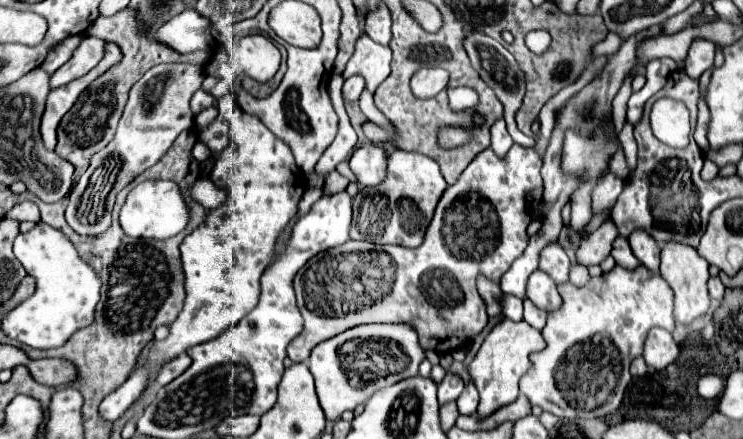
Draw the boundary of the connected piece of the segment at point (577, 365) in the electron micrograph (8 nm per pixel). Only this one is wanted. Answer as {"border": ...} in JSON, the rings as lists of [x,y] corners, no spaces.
{"border":[[[614,266],[610,272],[590,278],[590,282],[582,288],[566,282],[558,286],[562,296],[562,306],[556,312],[548,314],[548,322],[542,328],[542,336],[546,340],[546,348],[542,352],[532,354],[532,368],[520,380],[520,392],[526,394],[530,406],[540,406],[546,412],[552,412],[558,418],[576,420],[580,414],[594,414],[604,416],[616,410],[622,402],[624,390],[630,384],[630,362],[642,354],[642,344],[650,328],[660,326],[666,330],[674,330],[674,316],[672,316],[672,300],[674,292],[668,288],[666,280],[650,272],[644,266],[634,270]]]}

